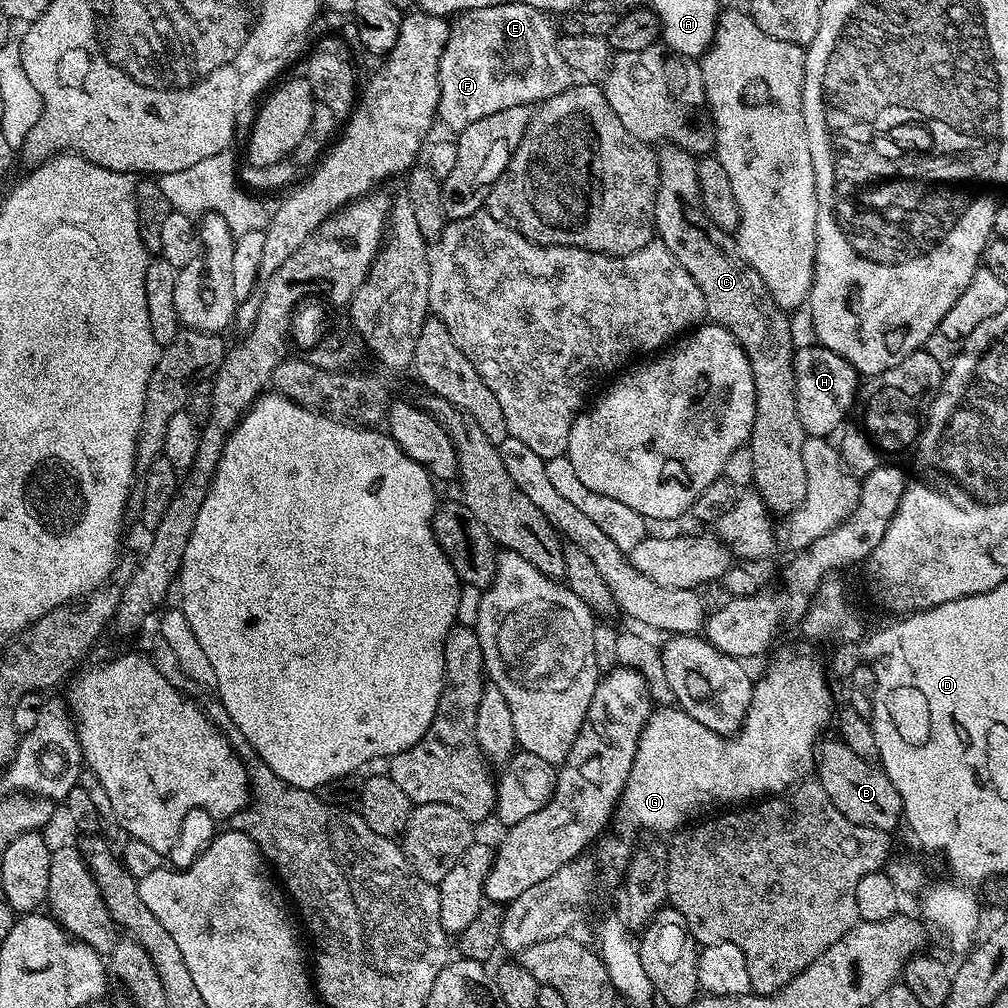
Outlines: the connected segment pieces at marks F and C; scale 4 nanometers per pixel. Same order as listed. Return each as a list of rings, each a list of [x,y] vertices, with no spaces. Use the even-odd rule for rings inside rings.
[[[483,8],[470,12],[472,16],[468,15],[468,20],[457,15],[449,27],[448,41],[438,66],[438,120],[445,129],[465,128],[470,122],[478,122],[478,118],[486,118],[486,114],[498,114],[498,110],[519,104],[532,106],[572,87],[574,73],[560,57],[556,59],[556,68],[552,68],[552,76],[488,76],[488,12]]]
[[[665,143],[664,149],[656,152],[656,163],[654,165],[654,187],[656,189],[656,205],[654,206],[654,232],[661,242],[666,246],[666,250],[670,250],[670,254],[674,254],[674,258],[682,266],[682,270],[686,270],[686,274],[690,274],[690,278],[694,278],[694,282],[698,286],[698,290],[702,290],[702,298],[704,299],[704,310],[707,319],[725,328],[733,340],[738,342],[738,346],[746,354],[746,358],[750,362],[750,370],[754,378],[754,394],[756,395],[756,409],[754,410],[754,426],[752,427],[752,435],[748,437],[746,445],[747,451],[752,451],[752,480],[754,491],[757,496],[764,502],[764,507],[769,513],[787,514],[793,512],[794,509],[803,502],[806,496],[806,468],[802,466],[802,442],[805,433],[802,424],[798,422],[798,413],[795,409],[795,372],[792,365],[794,345],[792,346],[792,328],[788,325],[788,316],[782,309],[776,305],[773,293],[770,291],[767,283],[758,274],[758,270],[754,270],[744,260],[744,256],[740,252],[735,239],[729,233],[722,231],[718,226],[714,226],[714,222],[704,213],[704,207],[700,205],[700,191],[698,190],[698,172],[696,170],[697,157],[691,152],[687,152],[684,148],[679,148],[677,144]]]

